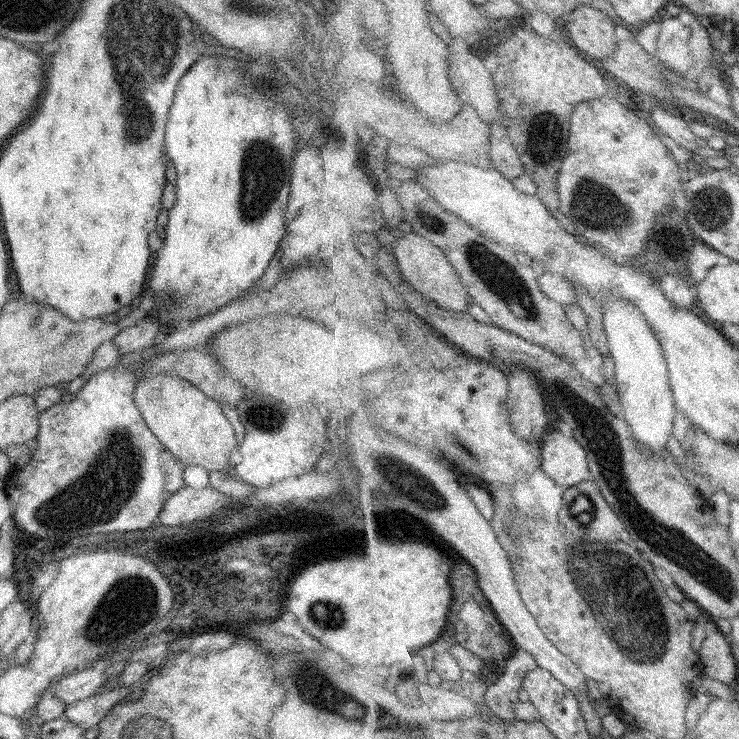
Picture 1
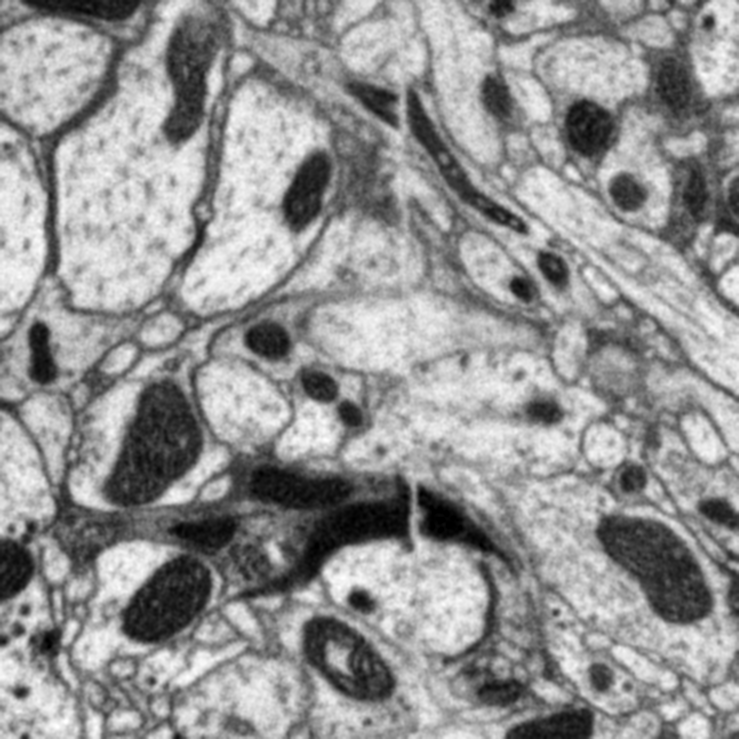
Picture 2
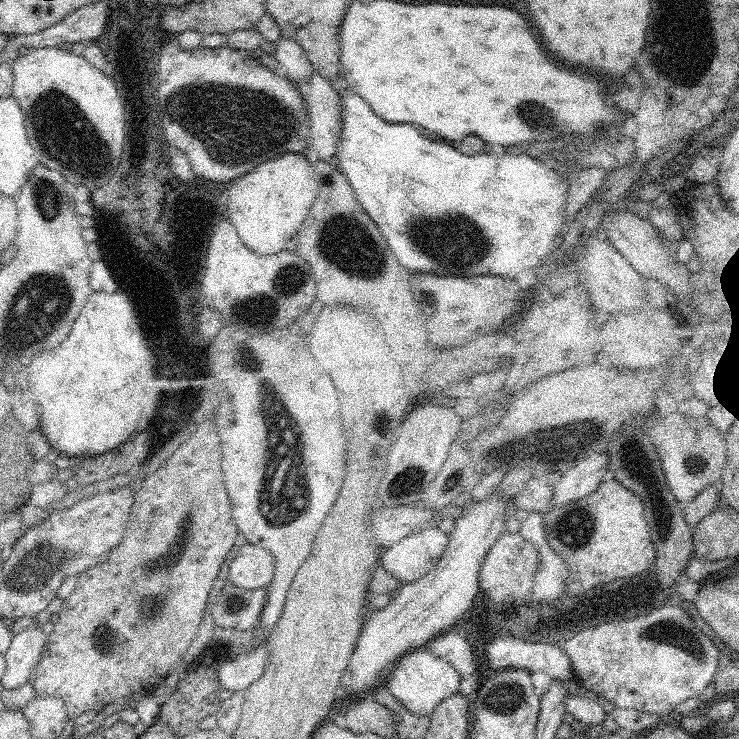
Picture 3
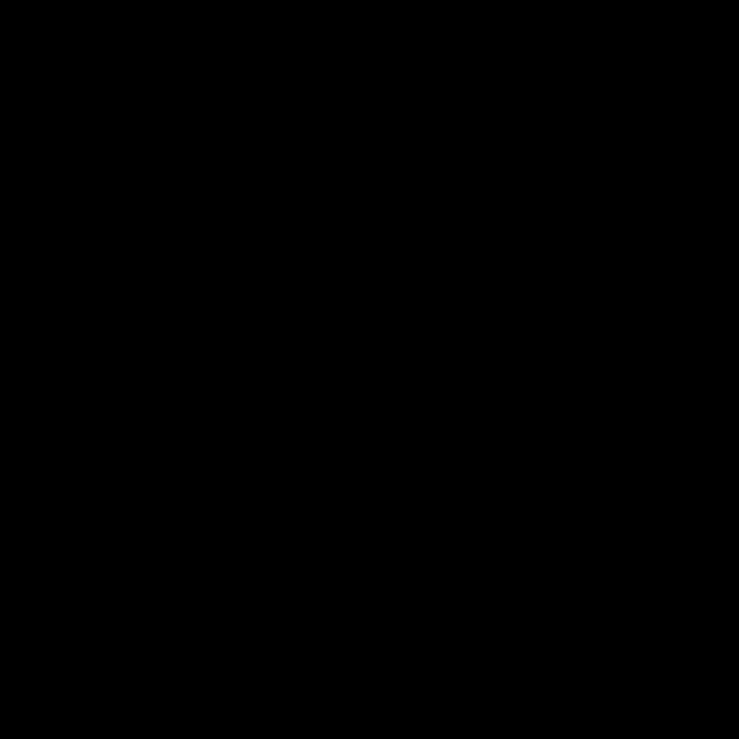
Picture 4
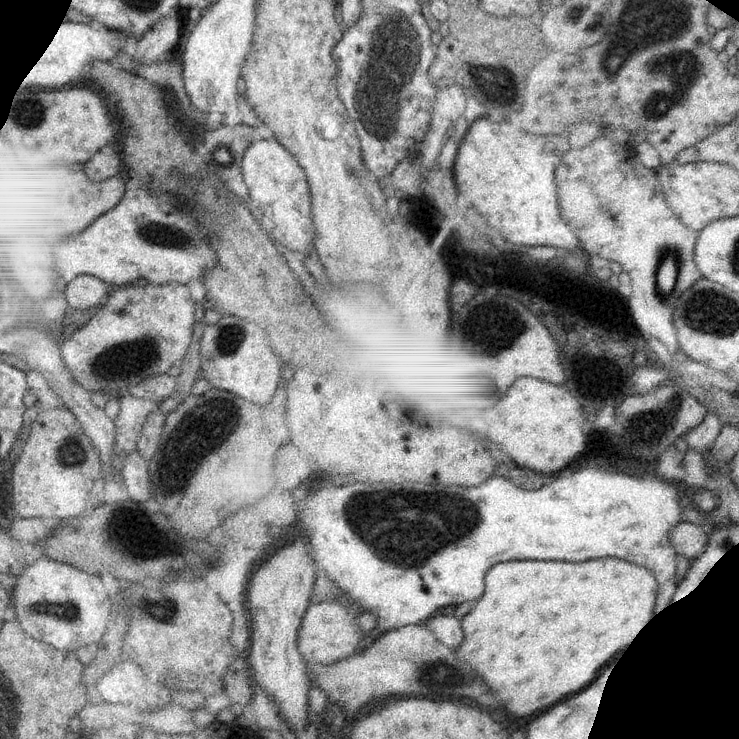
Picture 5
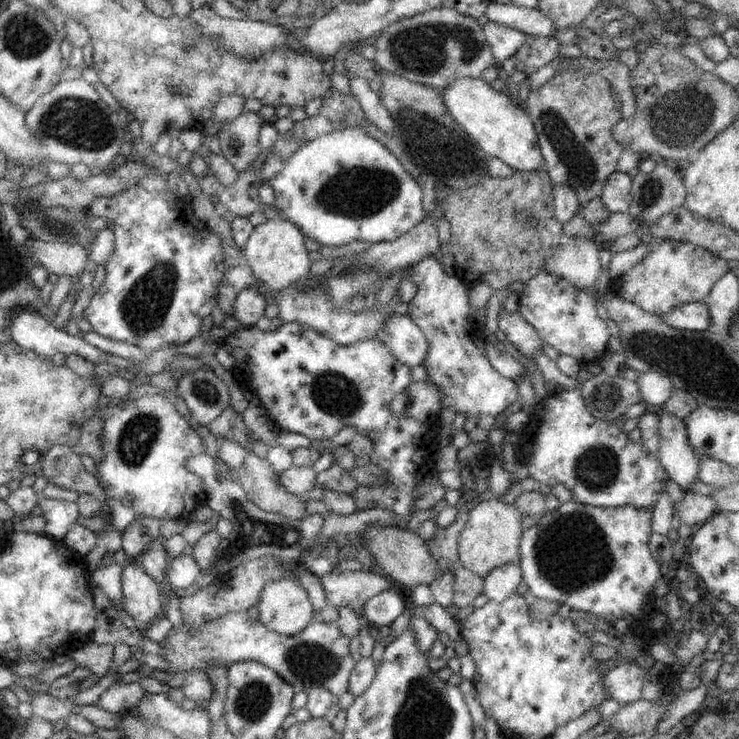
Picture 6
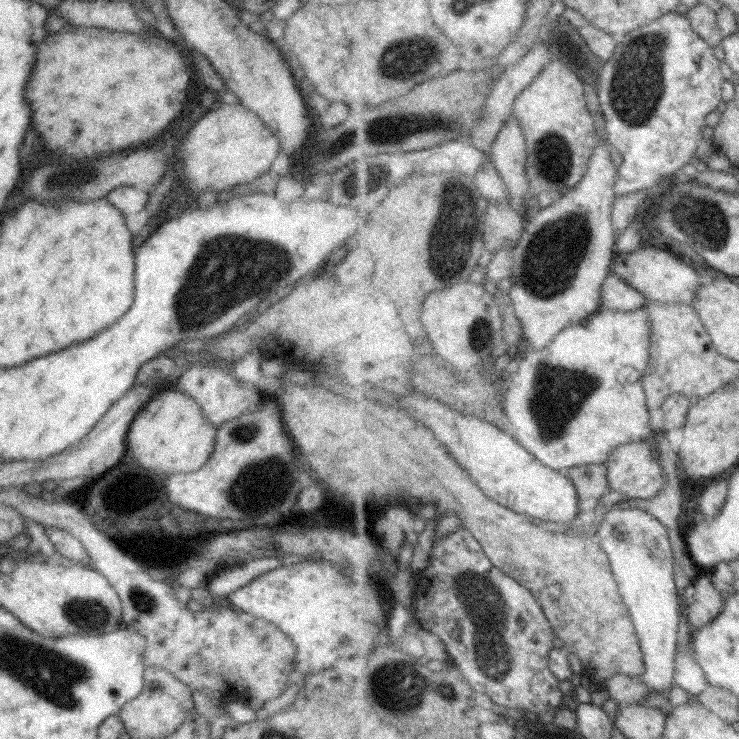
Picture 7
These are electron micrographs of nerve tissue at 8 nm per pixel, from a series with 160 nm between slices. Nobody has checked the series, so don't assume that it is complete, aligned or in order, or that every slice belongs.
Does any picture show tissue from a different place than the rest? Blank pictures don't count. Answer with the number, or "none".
6

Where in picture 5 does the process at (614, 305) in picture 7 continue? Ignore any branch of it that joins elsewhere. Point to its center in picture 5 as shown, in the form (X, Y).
(83, 291)

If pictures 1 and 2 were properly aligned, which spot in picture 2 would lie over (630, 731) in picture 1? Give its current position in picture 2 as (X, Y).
(683, 697)

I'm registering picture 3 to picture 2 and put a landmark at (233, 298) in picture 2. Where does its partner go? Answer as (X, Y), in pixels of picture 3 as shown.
(376, 187)

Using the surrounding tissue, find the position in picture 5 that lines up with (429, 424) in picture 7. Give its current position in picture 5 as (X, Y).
(327, 289)

